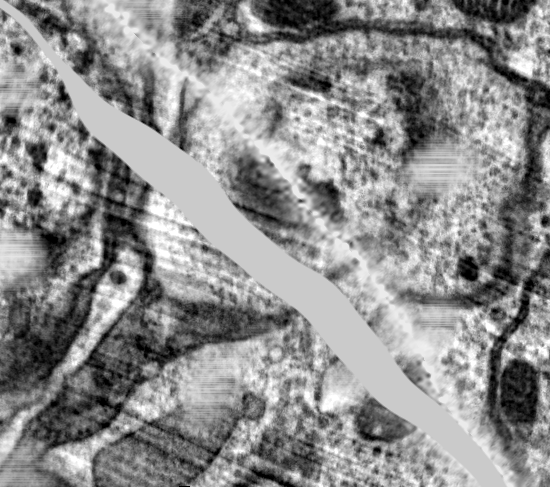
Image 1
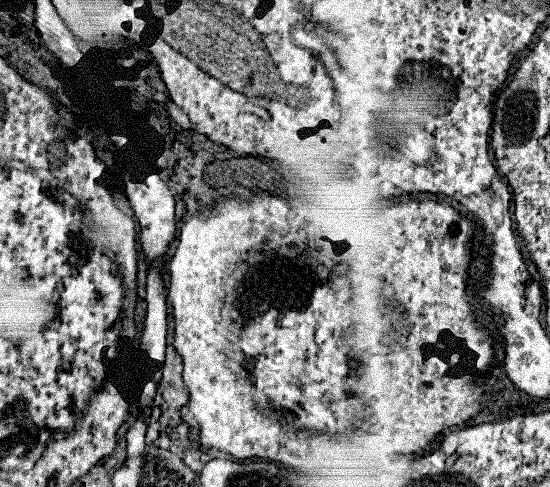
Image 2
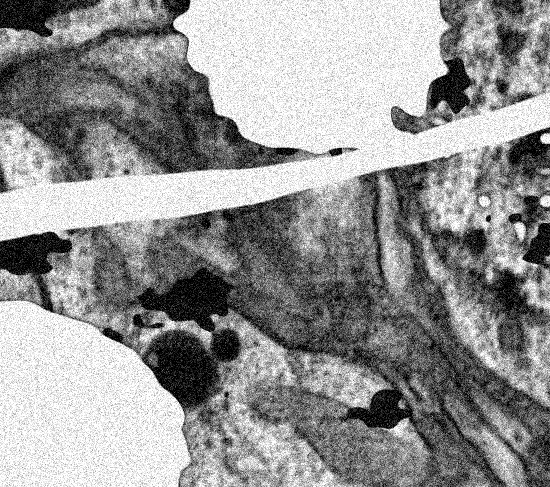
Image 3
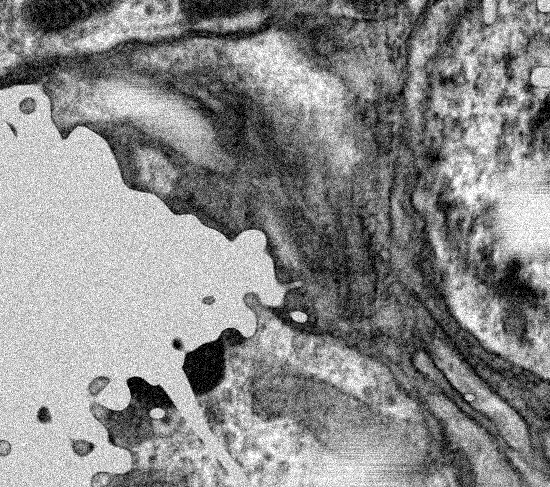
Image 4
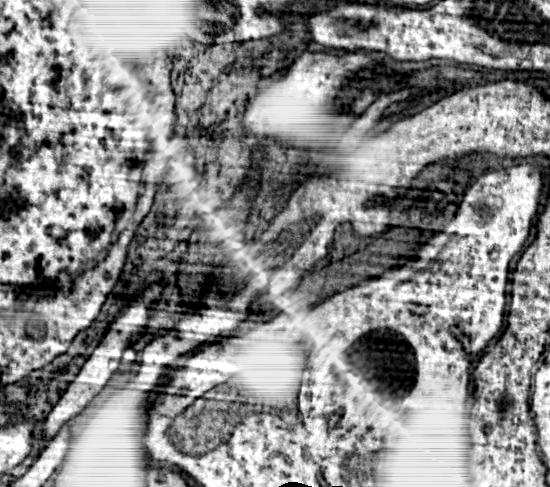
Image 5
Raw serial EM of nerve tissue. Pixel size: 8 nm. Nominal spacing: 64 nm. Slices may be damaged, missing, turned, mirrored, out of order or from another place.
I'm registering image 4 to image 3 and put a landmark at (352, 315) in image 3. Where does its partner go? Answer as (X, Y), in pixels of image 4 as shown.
(357, 292)

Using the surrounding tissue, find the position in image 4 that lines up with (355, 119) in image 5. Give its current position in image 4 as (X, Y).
(220, 97)

